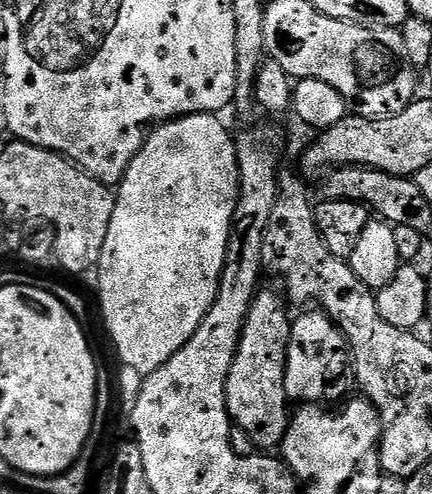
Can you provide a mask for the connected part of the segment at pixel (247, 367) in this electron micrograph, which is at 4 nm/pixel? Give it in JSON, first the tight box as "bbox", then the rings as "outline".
{"bbox":[225,291,291,450],"outline":[[[258,291],[245,319],[241,341],[227,374],[225,401],[230,421],[247,430],[247,438],[251,438],[254,449],[277,450],[285,440],[291,419],[291,404],[285,395],[291,315],[285,309],[287,300],[280,291],[265,291]]]}

